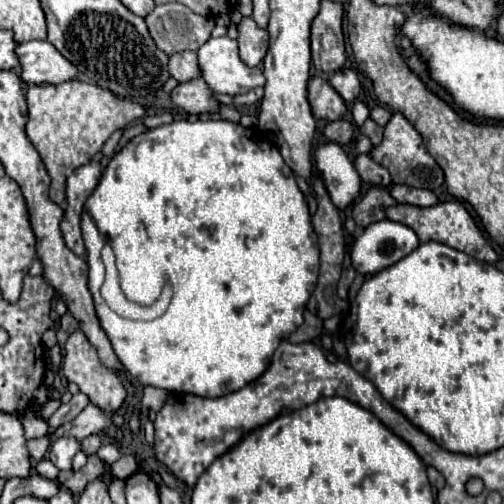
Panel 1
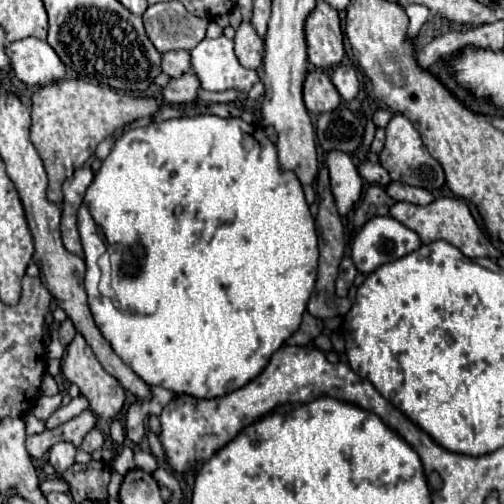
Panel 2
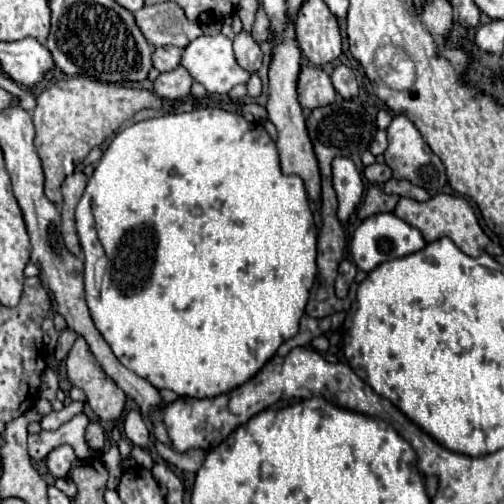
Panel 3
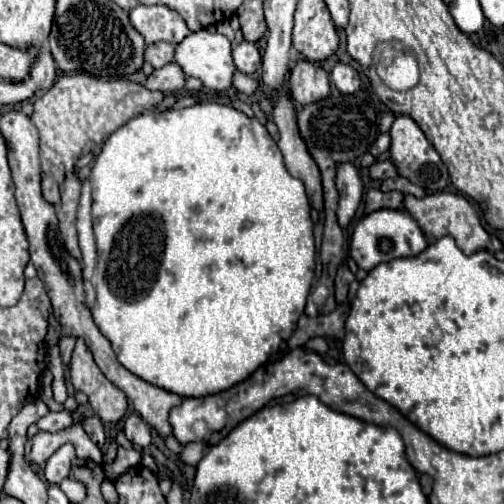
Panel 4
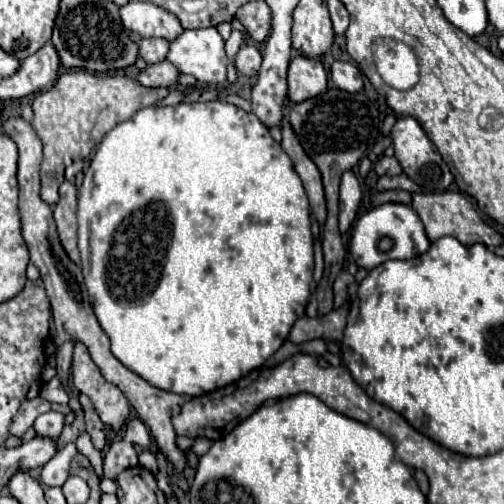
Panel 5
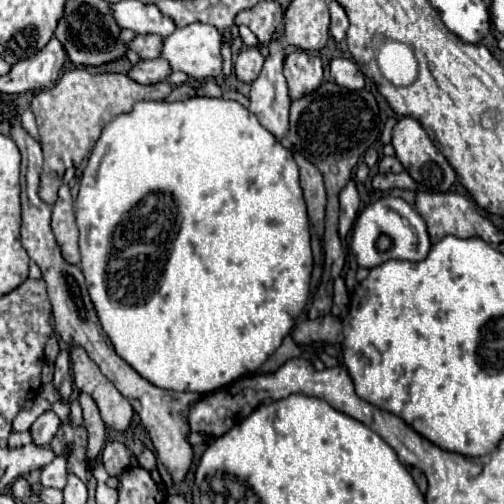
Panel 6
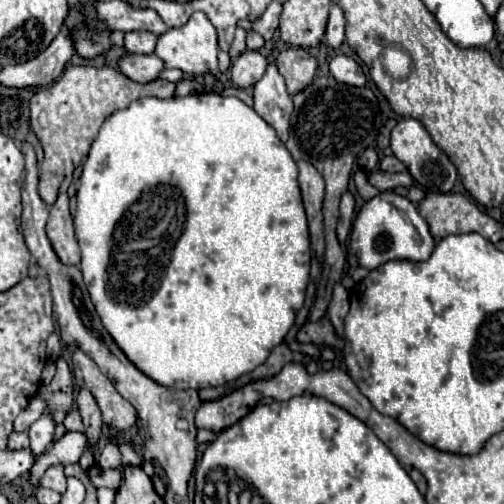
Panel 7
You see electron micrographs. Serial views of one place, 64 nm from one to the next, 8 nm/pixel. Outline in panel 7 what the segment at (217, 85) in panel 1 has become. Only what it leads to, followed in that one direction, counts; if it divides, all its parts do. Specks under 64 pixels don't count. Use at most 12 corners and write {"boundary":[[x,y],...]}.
{"boundary":[[204,12],[156,40],[166,68],[218,72],[216,30]]}

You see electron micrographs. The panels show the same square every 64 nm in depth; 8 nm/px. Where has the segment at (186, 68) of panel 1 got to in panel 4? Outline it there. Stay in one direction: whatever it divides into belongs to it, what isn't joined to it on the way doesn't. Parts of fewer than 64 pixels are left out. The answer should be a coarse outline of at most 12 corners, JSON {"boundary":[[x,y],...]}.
{"boundary":[[148,44],[144,60],[154,68],[170,64],[174,44]]}

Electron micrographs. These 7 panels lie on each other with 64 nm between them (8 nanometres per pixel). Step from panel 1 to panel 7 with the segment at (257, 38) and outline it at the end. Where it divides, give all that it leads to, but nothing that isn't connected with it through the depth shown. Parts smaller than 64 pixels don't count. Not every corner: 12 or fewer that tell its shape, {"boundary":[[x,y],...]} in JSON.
{"boundary":[[246,50],[230,68],[238,88],[250,88],[264,76],[268,60]]}

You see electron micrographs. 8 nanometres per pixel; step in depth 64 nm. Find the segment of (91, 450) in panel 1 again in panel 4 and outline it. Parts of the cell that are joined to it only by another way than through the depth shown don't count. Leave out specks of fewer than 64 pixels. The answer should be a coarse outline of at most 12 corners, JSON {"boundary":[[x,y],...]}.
{"boundary":[[98,416],[84,420],[84,430],[98,448],[106,434]]}

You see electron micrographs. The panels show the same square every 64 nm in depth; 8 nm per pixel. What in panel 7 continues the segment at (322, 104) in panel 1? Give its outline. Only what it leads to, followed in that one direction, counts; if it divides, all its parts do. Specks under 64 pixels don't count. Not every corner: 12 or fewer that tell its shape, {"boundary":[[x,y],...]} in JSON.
{"boundary":[[284,48],[278,72],[290,94],[306,88],[316,58],[304,48]]}

